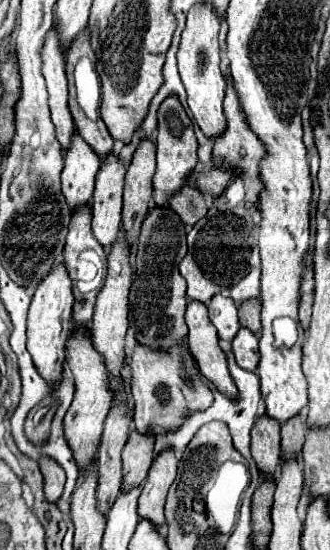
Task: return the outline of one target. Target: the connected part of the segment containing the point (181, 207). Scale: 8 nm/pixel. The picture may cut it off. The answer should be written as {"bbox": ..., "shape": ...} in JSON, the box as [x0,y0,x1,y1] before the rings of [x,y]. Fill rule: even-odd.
{"bbox":[170,185,208,225],"shape":[[[186,185],[180,193],[176,193],[170,199],[170,207],[176,211],[176,215],[186,223],[186,225],[194,225],[200,217],[206,215],[208,211],[208,203],[204,199],[204,195],[198,189],[192,189],[190,185]]]}

